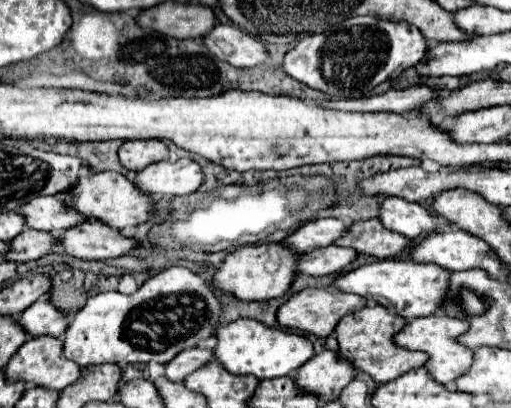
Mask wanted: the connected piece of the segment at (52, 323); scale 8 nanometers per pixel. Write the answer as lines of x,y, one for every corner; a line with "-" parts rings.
40,299
34,305
30,305
22,315
16,317
16,323
30,337
40,337
40,335
60,337
62,331
66,329
66,317
58,315
58,311
50,307
48,299

